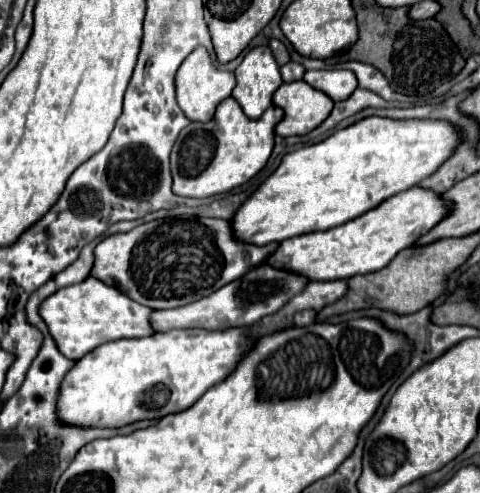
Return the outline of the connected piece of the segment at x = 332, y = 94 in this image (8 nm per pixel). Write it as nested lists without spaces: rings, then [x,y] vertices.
[[[307,70],[303,80],[335,102],[347,100],[357,90],[357,76],[351,70]]]

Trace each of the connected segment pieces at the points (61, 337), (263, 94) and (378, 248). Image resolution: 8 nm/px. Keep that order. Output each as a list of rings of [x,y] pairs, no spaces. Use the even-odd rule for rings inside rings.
[[[93,276],[79,284],[57,290],[41,304],[39,314],[47,322],[55,344],[59,344],[59,350],[73,360],[83,358],[87,352],[95,350],[105,342],[119,338],[141,338],[151,336],[155,332],[151,326],[151,308],[141,306],[139,302],[123,294],[119,288],[107,286],[105,282]]]
[[[257,46],[235,70],[237,86],[233,98],[241,102],[243,112],[249,118],[261,118],[261,114],[273,104],[275,90],[283,84],[279,64],[275,62],[269,46]]]
[[[415,186],[387,198],[371,212],[365,212],[363,216],[357,216],[355,220],[349,220],[341,226],[283,240],[279,248],[267,258],[267,262],[279,268],[303,270],[303,274],[307,274],[311,280],[337,280],[375,272],[387,266],[387,262],[391,262],[401,250],[413,246],[423,234],[427,234],[447,214],[451,214],[451,210],[453,204],[445,200],[443,194]]]

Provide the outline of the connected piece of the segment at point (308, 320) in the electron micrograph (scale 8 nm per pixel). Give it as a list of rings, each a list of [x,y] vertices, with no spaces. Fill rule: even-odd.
[[[301,310],[297,314],[293,314],[293,328],[303,328],[315,322],[315,312],[313,310]]]

